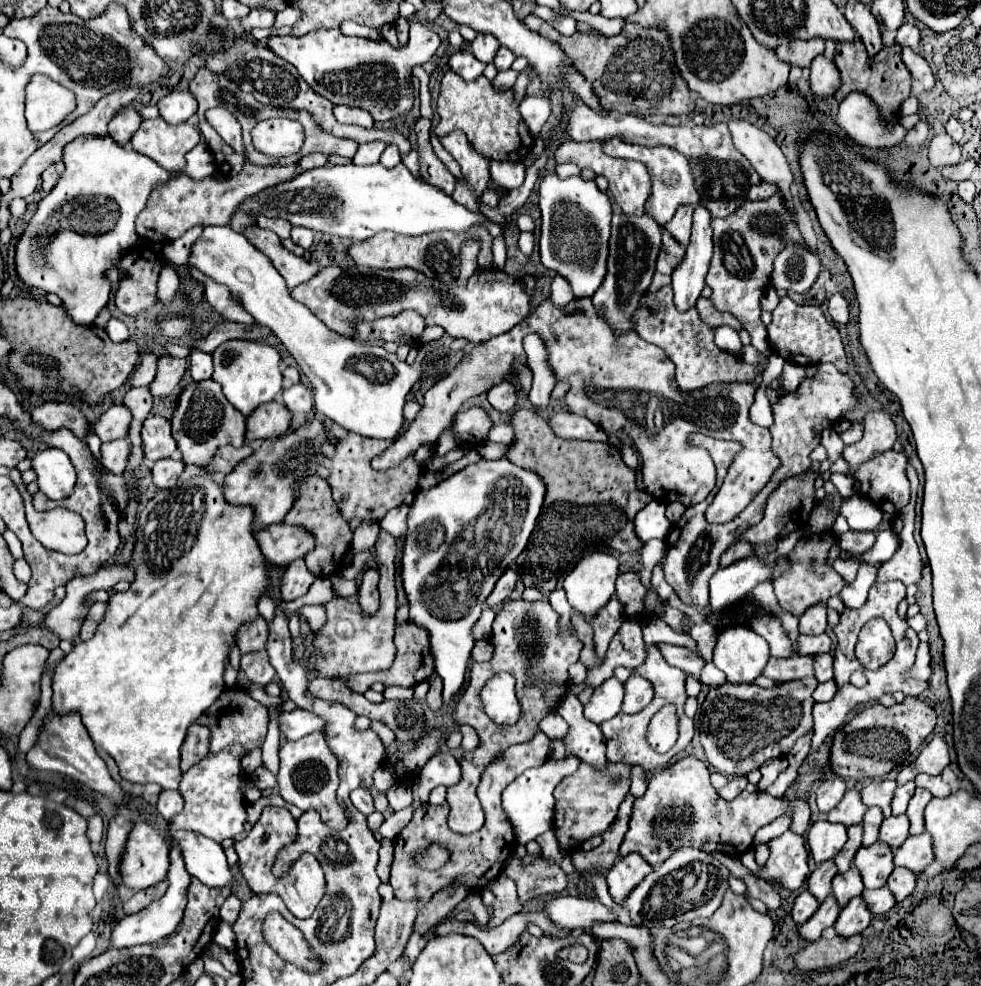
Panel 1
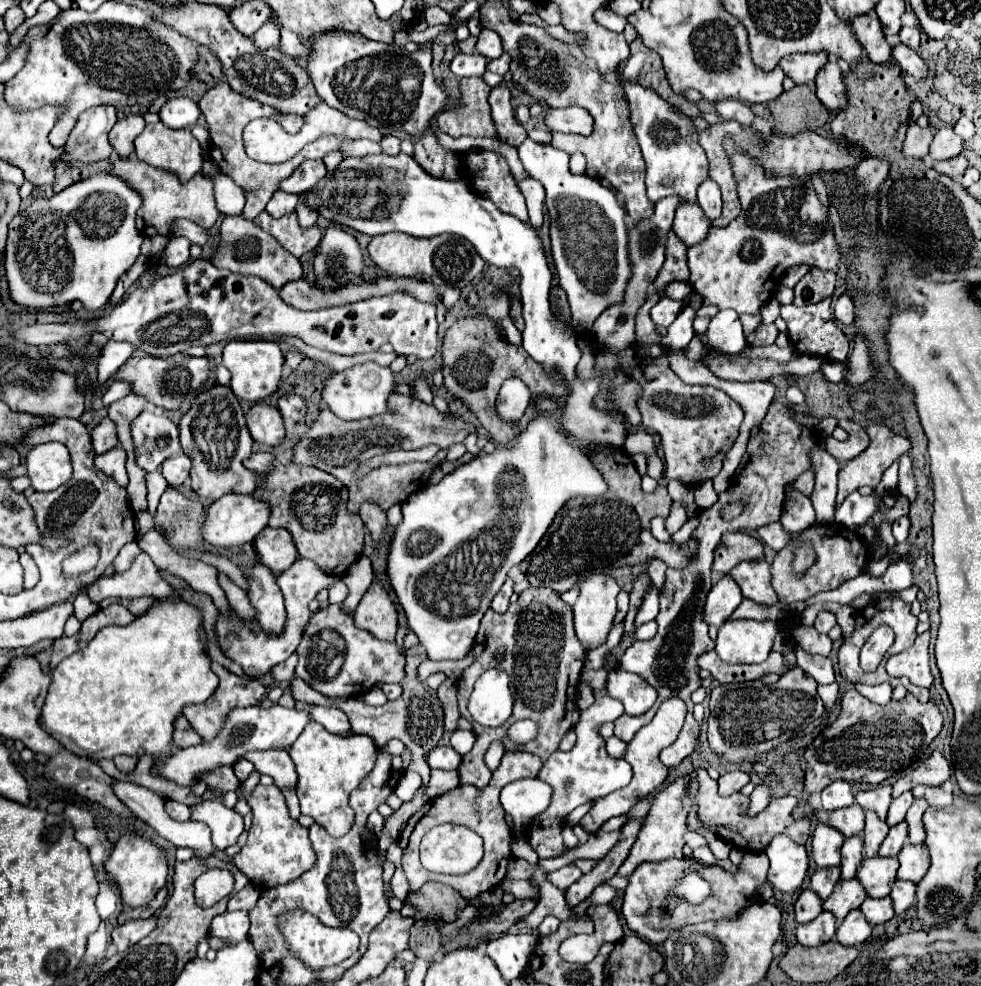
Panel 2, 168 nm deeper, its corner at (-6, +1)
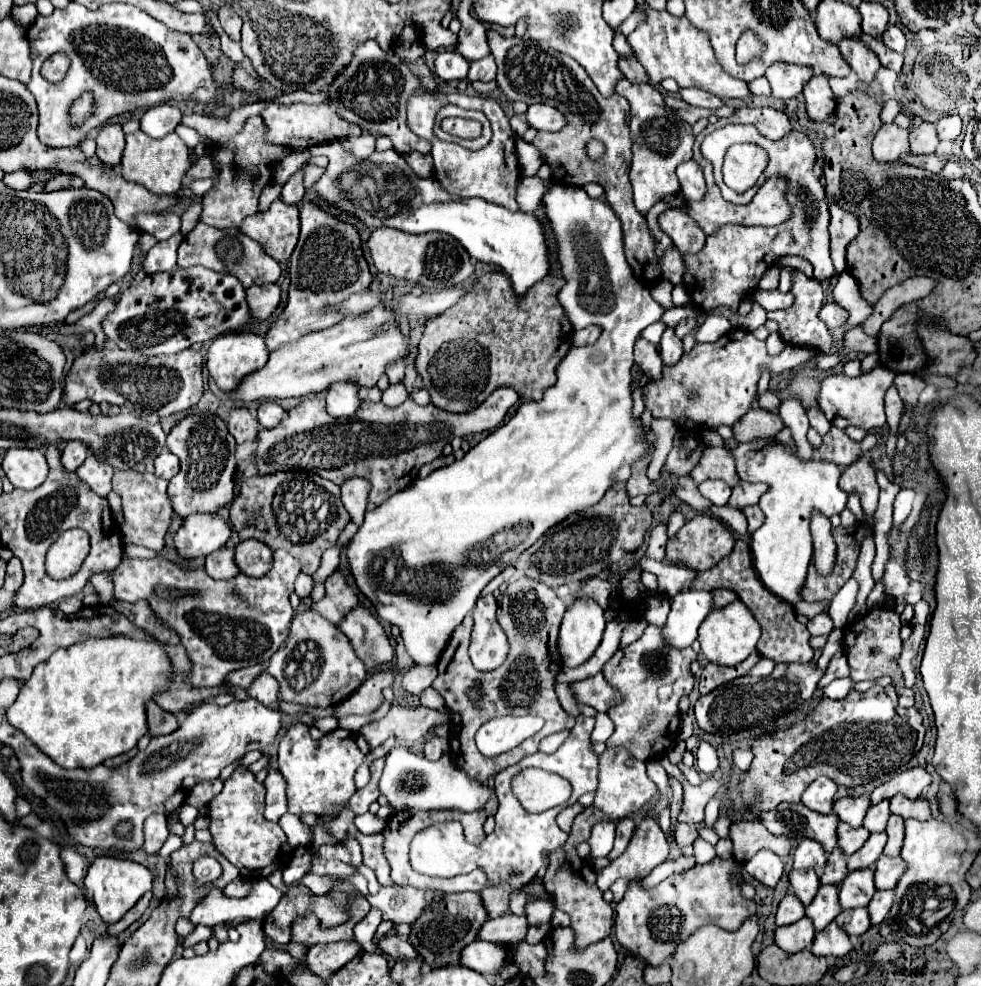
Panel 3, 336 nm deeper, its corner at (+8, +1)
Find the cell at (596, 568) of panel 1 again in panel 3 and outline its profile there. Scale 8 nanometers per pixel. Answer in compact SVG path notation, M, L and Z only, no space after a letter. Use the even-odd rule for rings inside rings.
M576 598L564 612L562 626L560 626L560 638L558 638L558 650L562 656L564 666L576 668L578 664L586 662L594 650L600 644L602 632L604 632L606 620L604 620L604 610L592 600L592 598Z

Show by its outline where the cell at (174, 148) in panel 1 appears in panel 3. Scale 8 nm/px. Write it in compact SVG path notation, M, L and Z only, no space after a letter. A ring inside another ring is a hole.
M142 130L134 134L126 134L126 148L122 156L122 174L126 180L142 184L154 194L176 194L182 186L182 178L192 166L188 158L186 144L178 138L178 134L168 134L162 140L154 140L146 136Z

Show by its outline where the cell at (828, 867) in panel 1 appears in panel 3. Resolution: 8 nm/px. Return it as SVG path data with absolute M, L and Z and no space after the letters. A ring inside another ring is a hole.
M792 870L790 884L794 888L794 894L800 898L800 902L808 906L820 888L820 878L814 870Z

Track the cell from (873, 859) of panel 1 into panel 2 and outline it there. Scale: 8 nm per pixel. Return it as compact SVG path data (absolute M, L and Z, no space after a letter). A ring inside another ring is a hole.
M874 856L874 858L864 858L856 878L860 880L868 896L884 898L890 894L896 882L896 870L898 870L898 858Z

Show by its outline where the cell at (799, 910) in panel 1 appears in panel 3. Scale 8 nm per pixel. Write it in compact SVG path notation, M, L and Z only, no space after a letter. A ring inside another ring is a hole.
M788 892L788 894L782 898L780 906L778 906L778 912L776 912L776 924L778 924L778 926L794 924L794 922L798 922L798 920L804 918L804 916L806 916L804 904L802 904L792 892Z

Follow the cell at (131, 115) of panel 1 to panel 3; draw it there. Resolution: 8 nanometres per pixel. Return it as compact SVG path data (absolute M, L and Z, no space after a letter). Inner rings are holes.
M106 124L98 130L96 136L96 156L106 164L116 168L120 164L122 158L122 150L124 150L124 132L120 124Z

